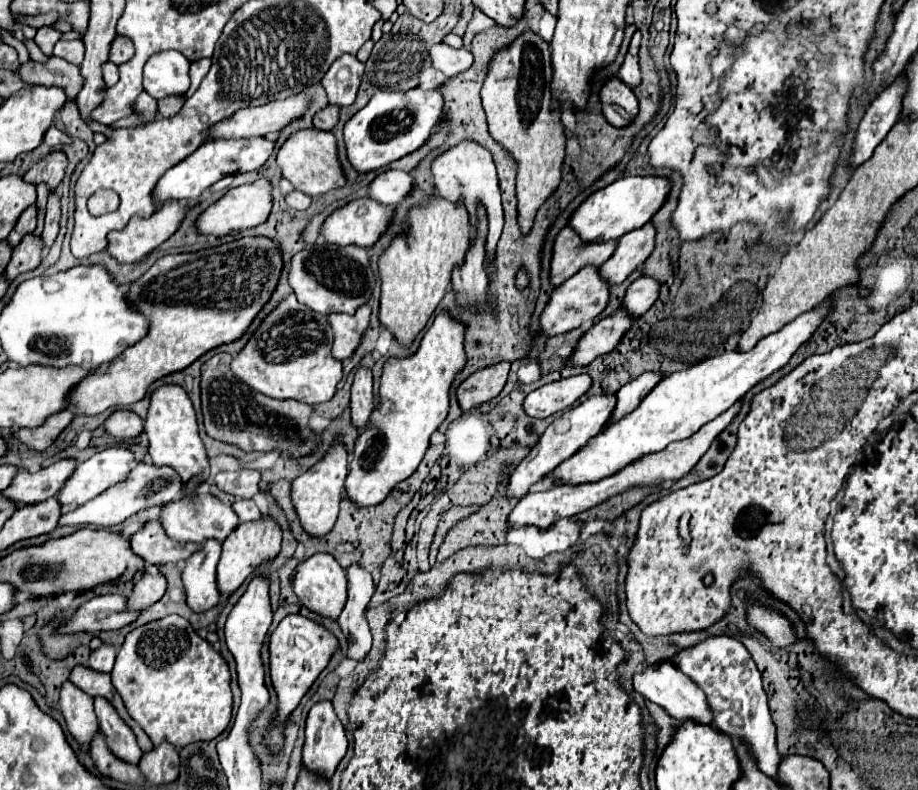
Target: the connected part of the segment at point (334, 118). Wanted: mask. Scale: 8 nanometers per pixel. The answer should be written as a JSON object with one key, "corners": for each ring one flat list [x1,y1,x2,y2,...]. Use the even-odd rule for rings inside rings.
{"corners":[[329,103,325,109,321,109,313,117,313,127,315,129,323,129,323,131,331,131,333,125,337,125,337,121,339,121,339,107]]}

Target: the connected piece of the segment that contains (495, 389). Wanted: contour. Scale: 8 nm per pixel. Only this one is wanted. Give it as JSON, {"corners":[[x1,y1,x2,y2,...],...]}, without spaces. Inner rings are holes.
{"corners":[[501,361,497,365,489,365,485,369,475,371,473,375,469,375,457,389,457,399,463,411,469,411,493,397,497,397,507,381,507,373,509,373,511,363,509,361]]}

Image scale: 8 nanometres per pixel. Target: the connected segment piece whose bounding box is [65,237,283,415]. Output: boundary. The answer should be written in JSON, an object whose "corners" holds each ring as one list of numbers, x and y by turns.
{"corners":[[241,237,213,249,161,257,127,289,129,305,149,319,149,333,107,367,99,365,83,377,65,397,65,409,99,415,115,405,137,403,153,381,185,369,213,347,239,339,269,301,281,267,281,251,267,237]]}

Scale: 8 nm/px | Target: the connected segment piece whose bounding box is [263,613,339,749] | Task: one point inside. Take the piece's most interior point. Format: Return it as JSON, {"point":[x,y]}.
{"point":[300,648]}

